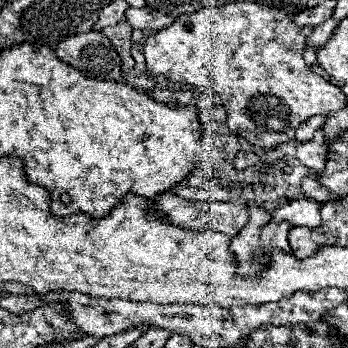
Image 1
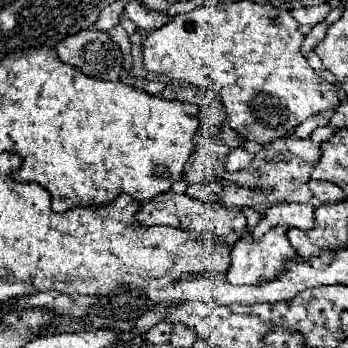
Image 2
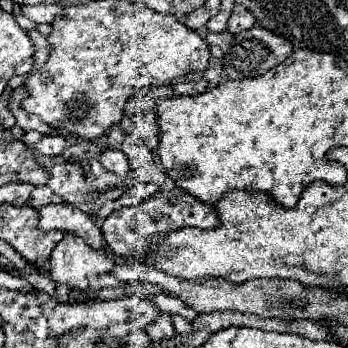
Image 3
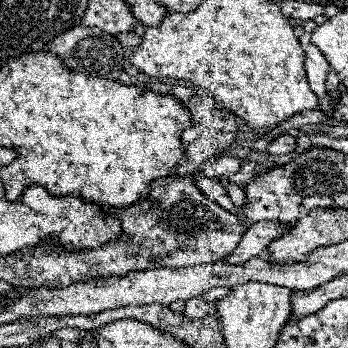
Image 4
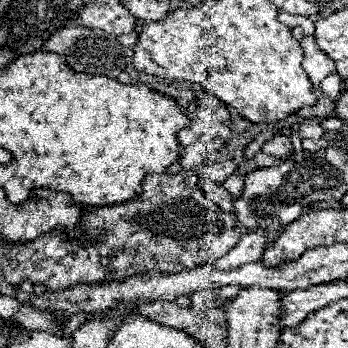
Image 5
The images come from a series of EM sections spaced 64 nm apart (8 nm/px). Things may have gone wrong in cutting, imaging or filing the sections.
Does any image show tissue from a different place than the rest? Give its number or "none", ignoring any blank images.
none

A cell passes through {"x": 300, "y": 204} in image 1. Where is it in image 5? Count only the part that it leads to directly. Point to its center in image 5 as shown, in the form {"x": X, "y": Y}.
{"x": 251, "y": 248}

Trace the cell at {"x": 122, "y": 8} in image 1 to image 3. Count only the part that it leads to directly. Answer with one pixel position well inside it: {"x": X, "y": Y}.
{"x": 241, "y": 20}

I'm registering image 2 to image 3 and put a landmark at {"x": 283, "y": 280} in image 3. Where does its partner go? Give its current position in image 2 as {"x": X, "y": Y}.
{"x": 64, "y": 280}

